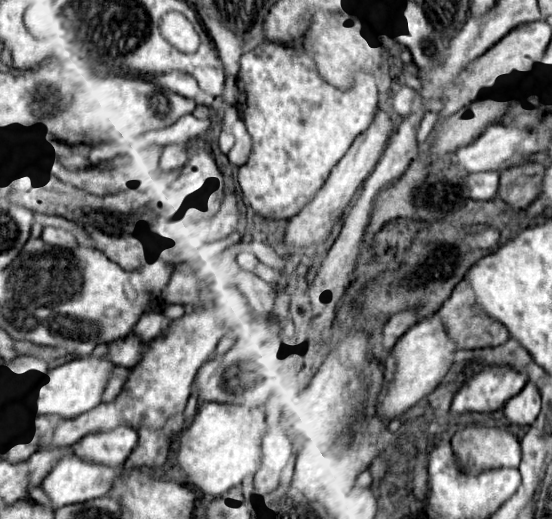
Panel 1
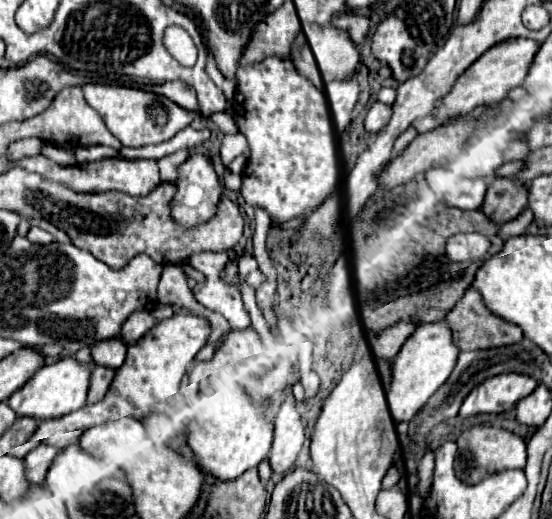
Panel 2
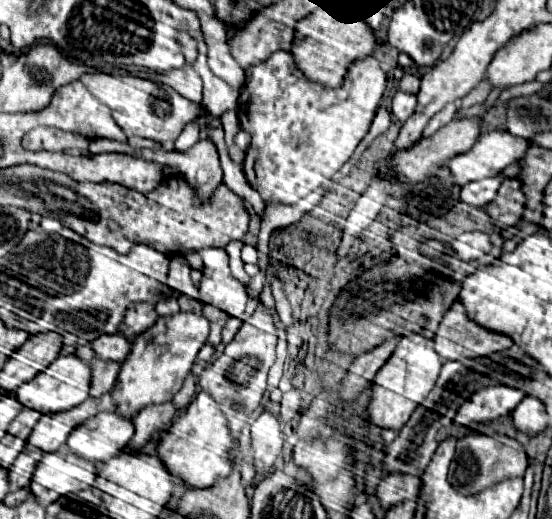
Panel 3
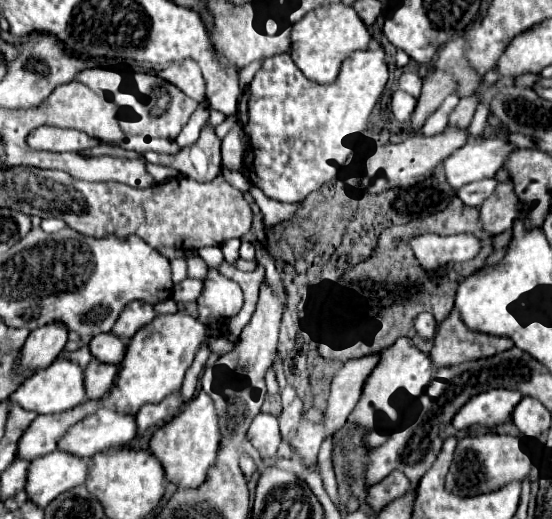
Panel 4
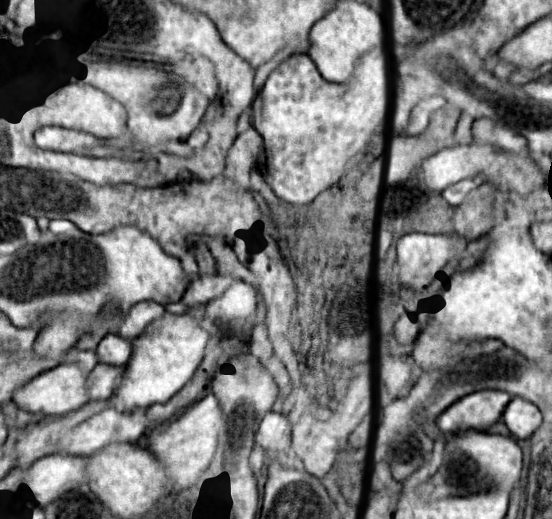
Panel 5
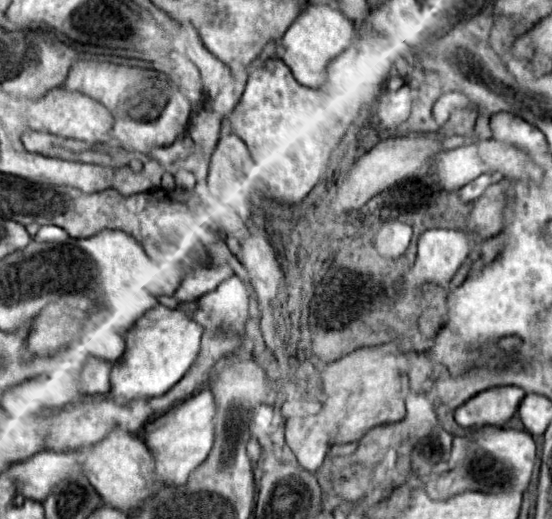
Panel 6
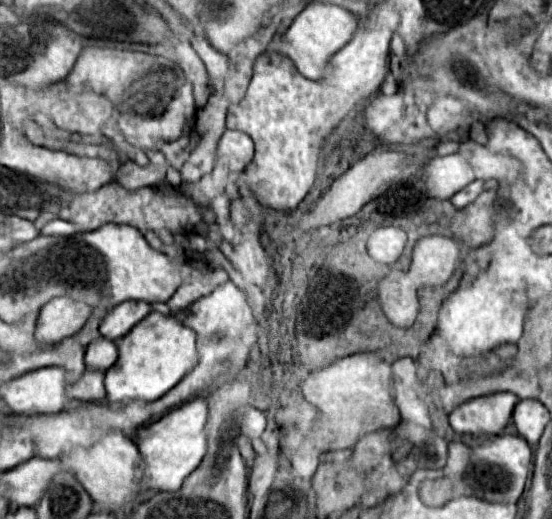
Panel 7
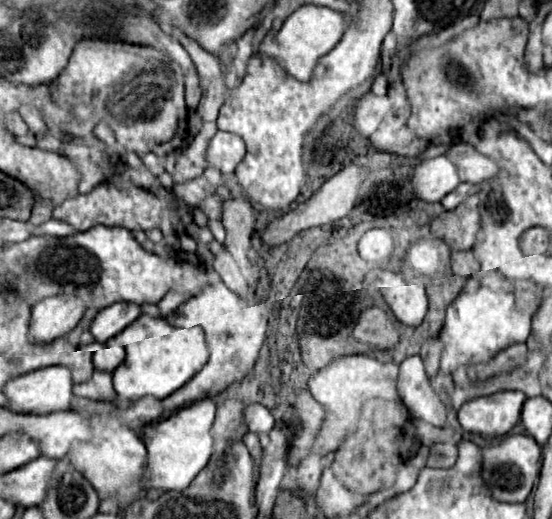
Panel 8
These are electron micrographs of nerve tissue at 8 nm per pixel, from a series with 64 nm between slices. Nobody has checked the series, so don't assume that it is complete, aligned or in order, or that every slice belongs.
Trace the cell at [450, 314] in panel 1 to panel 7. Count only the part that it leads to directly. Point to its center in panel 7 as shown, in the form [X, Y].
[436, 355]

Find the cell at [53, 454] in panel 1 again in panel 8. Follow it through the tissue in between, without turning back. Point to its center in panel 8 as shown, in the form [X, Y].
[2, 513]

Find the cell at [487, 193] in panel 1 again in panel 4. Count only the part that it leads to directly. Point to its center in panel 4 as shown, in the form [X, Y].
[472, 194]

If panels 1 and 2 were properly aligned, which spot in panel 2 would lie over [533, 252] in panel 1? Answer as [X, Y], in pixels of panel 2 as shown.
[546, 252]

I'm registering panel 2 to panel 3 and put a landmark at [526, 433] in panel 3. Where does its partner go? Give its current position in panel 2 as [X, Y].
[531, 427]

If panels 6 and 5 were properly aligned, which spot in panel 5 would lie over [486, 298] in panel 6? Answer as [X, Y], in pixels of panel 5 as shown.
[467, 303]

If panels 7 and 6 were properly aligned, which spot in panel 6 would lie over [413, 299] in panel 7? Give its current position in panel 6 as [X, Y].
[418, 293]

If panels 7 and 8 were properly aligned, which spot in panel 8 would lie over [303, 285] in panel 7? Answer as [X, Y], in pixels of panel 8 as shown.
[294, 286]

